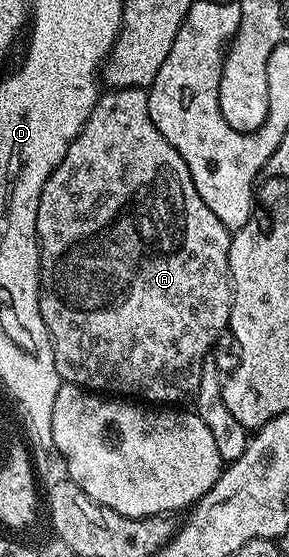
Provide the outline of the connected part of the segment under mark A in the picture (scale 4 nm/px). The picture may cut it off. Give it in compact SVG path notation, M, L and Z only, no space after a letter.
M115 88L102 91L97 97L97 104L87 118L84 130L78 134L75 142L71 142L71 146L67 150L63 162L59 162L59 166L53 171L51 178L47 178L47 182L43 186L43 194L39 198L39 214L37 215L37 245L41 248L41 293L39 294L39 310L43 314L43 322L47 326L49 337L53 343L55 370L61 375L62 381L67 384L77 384L86 390L100 390L102 393L116 394L121 398L136 398L138 401L148 402L153 406L177 406L182 403L180 400L185 400L188 396L189 399L196 397L197 391L199 390L199 378L201 377L201 364L210 355L209 351L212 350L213 343L221 335L226 335L229 327L229 311L231 310L231 302L233 301L233 282L229 279L230 239L230 229L225 228L223 222L219 222L219 218L215 218L215 214L211 214L207 202L203 202L203 198L199 198L199 194L195 190L195 182L191 182L191 174L187 170L187 162L183 162L183 158L179 158L175 146L171 146L171 142L167 142L167 138L163 138L163 134L159 134L155 122L151 122L148 91L144 88Z

